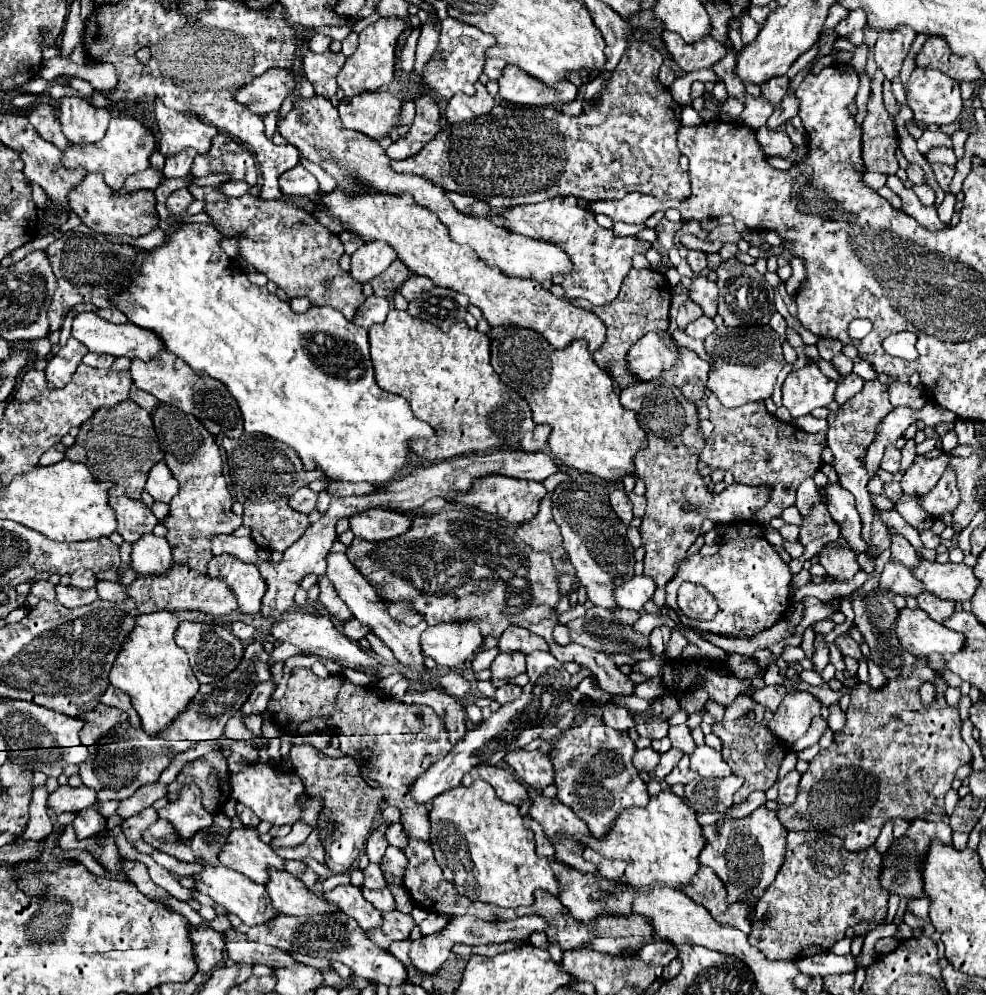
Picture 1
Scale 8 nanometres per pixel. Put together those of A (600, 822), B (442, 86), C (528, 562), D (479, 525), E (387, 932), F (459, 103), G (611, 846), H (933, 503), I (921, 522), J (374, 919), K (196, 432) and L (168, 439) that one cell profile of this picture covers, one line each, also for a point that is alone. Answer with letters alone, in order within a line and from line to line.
A
B
C D
E
F
G
H
I
J
K L

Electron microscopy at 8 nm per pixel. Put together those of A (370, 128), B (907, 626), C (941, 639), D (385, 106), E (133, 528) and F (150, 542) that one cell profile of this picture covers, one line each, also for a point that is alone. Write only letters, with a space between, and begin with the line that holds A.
A D
B C
E
F

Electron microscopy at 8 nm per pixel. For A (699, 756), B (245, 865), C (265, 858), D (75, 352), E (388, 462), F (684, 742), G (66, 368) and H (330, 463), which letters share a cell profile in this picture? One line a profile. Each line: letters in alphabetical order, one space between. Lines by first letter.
A
B C
D G
E H
F

